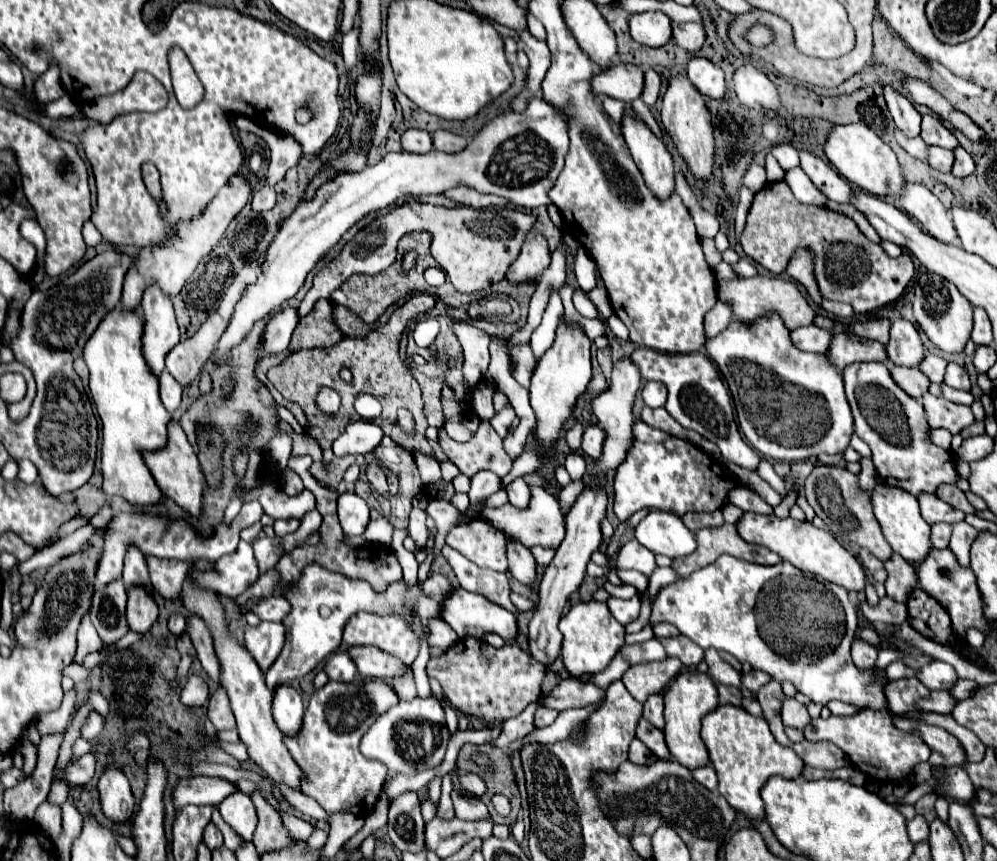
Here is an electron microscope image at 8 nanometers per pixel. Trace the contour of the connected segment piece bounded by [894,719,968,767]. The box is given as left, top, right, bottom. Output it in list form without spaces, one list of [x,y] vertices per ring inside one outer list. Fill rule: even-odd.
[[[894,719],[894,723],[900,729],[918,733],[924,739],[924,743],[932,749],[932,757],[930,757],[932,765],[966,767],[966,763],[968,763],[966,751],[960,745],[960,741],[954,735],[950,735],[948,731],[944,731],[940,727],[932,727],[932,725],[922,725],[918,721],[906,721],[906,719]]]

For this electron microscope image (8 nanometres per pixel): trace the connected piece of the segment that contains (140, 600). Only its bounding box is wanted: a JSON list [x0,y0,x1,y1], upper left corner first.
[126,585,158,633]

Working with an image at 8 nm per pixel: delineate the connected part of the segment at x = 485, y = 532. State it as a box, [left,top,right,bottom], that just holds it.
[446,517,508,571]

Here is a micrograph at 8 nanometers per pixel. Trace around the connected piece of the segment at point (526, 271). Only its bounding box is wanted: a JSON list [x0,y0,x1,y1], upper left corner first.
[506,237,551,283]

